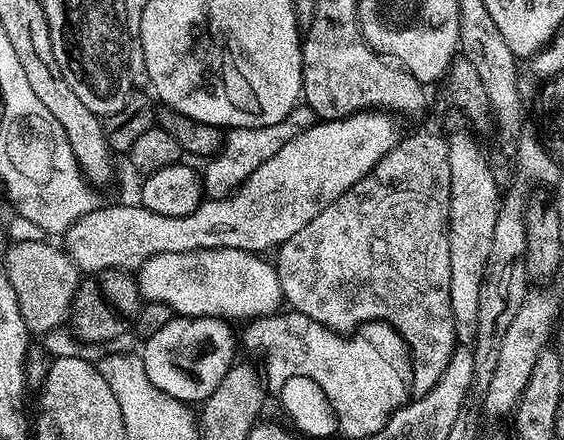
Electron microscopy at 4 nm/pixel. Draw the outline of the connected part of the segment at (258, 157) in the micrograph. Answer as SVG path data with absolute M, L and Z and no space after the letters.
M298 104L286 118L279 120L279 124L267 124L263 128L232 127L224 135L221 150L204 163L204 197L206 199L226 198L247 180L247 176L251 176L251 172L255 172L255 168L259 168L259 164L271 160L271 156L275 156L279 152L279 148L283 148L283 144L287 144L287 140L295 140L295 136L299 136L299 132L311 128L314 121L313 109L304 104Z

